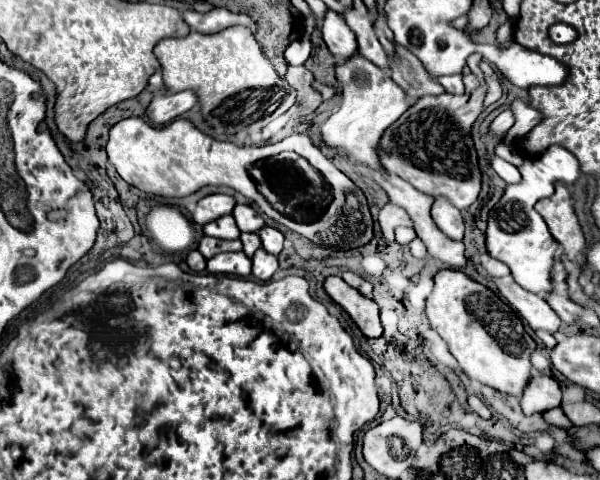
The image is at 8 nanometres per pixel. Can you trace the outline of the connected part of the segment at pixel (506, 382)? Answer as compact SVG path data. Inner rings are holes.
M440 270L434 276L434 292L426 300L426 316L432 324L432 328L448 344L450 354L458 360L460 368L470 378L474 378L498 392L506 392L514 398L522 396L522 388L526 388L526 384L530 384L530 376L532 376L530 354L534 352L536 342L524 330L520 318L492 290L470 280L460 270Z

